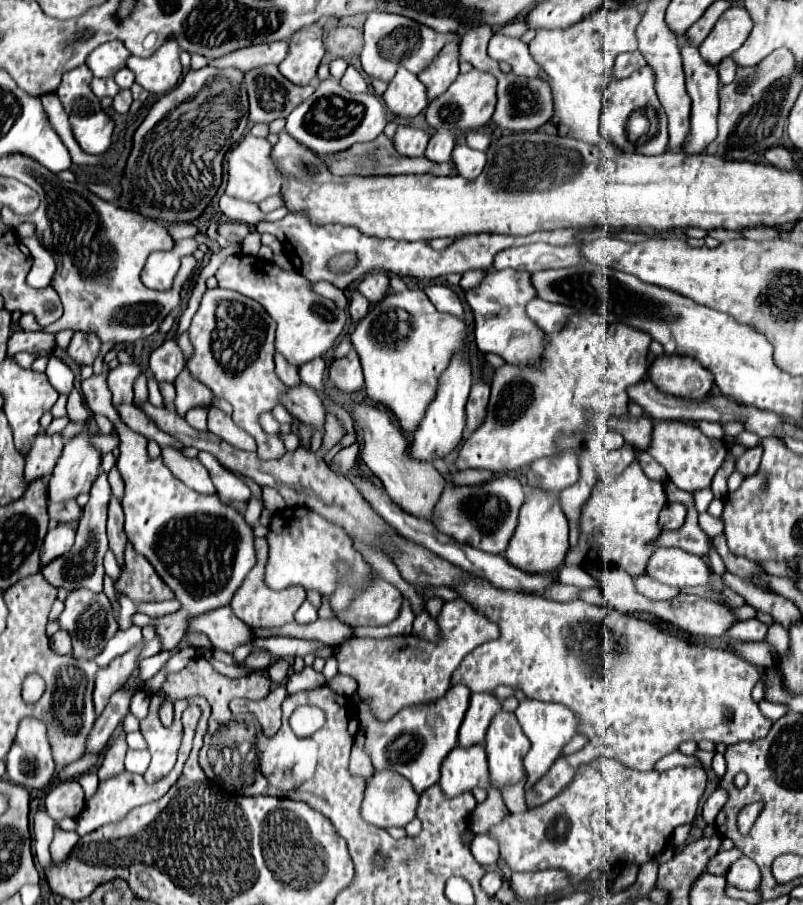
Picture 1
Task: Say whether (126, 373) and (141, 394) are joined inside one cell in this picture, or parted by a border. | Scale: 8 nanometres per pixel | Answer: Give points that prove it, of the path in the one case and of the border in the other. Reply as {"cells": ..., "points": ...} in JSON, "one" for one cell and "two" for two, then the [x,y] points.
{"cells":"two","points":[[135,403],[134,383],[135,380],[138,379],[142,371]]}

